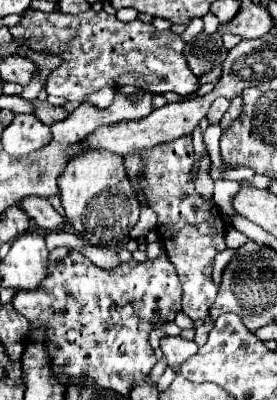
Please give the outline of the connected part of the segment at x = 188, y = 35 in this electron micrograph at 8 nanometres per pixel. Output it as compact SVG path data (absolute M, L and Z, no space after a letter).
M197 17L195 21L191 21L191 23L185 27L185 31L181 33L181 37L189 43L197 33L201 33L201 29L203 29L203 19L199 19L199 17Z

